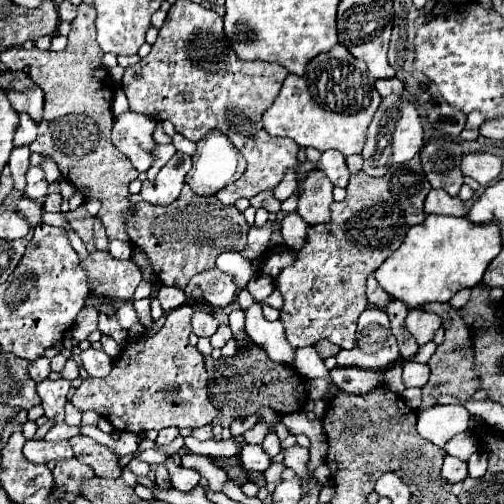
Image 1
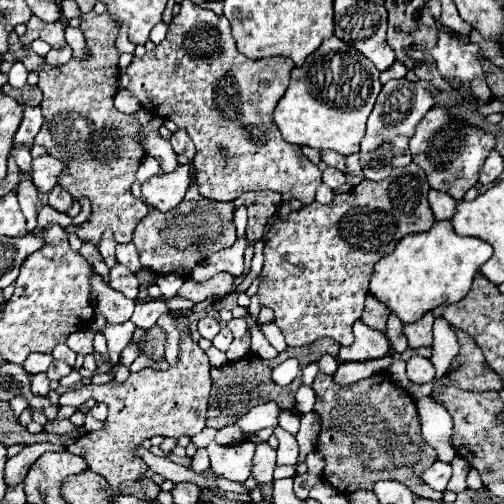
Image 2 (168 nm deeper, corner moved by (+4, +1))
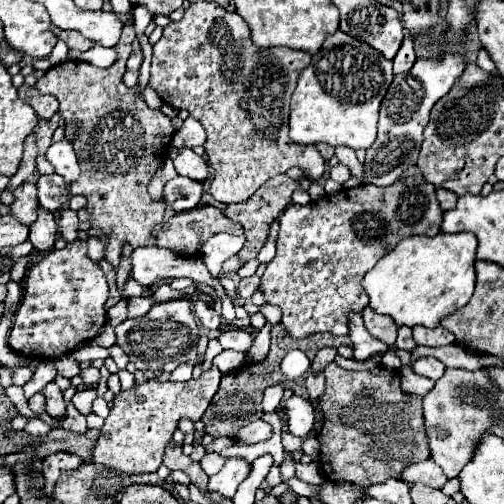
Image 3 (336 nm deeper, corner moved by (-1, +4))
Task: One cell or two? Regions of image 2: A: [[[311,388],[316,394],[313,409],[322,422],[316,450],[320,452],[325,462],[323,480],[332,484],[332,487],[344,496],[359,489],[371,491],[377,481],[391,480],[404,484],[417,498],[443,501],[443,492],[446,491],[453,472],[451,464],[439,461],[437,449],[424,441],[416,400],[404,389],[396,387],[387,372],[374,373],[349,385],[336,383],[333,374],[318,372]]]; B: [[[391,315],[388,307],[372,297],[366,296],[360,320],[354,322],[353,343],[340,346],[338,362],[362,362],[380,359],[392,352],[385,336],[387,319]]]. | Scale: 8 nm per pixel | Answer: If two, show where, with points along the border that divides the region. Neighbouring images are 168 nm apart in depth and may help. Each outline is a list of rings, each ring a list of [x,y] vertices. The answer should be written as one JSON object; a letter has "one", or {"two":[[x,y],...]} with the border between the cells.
{"A":{"two":[[437,460],[434,460],[424,468],[420,472],[419,477],[434,490],[442,492]]},"B":{"two":[[360,320],[372,328],[384,334]]}}

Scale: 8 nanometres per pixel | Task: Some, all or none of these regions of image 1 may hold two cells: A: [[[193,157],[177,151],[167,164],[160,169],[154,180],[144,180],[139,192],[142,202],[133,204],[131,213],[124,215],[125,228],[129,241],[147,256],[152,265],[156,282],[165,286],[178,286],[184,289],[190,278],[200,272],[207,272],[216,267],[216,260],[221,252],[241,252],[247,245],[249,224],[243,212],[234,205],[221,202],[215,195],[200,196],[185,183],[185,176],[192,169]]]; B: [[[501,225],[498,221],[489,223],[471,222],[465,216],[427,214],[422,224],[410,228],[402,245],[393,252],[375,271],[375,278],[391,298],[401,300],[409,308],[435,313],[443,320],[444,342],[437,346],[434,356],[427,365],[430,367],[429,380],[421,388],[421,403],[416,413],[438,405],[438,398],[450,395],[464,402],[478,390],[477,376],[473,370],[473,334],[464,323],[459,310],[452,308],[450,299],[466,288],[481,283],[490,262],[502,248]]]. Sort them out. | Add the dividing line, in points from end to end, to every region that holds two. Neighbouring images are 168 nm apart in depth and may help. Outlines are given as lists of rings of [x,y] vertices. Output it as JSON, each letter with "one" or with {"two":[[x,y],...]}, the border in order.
{"A":{"two":[[184,182],[179,195],[169,203],[154,204],[142,201]]},"B":{"two":[[448,302],[430,301],[418,307]]}}

